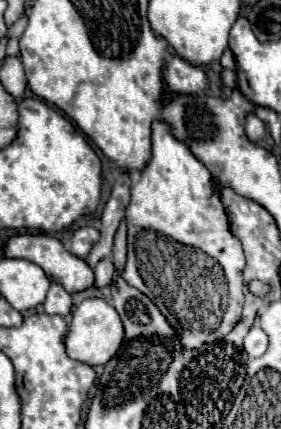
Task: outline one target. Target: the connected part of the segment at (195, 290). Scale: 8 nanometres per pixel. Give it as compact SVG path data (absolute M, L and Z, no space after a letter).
M156 120L152 122L152 156L148 160L148 164L142 168L140 172L140 180L132 186L132 198L130 198L130 204L126 208L126 222L128 222L128 260L126 260L126 268L122 272L124 280L138 288L140 292L144 292L156 306L160 306L160 310L164 312L164 316L168 318L168 322L176 328L176 330L182 330L180 332L180 340L182 340L182 346L186 350L192 350L192 348L200 348L204 346L206 342L216 342L220 340L222 336L226 336L240 320L240 314L242 314L242 306L244 306L244 294L242 294L242 270L244 270L244 252L242 252L242 244L240 240L230 232L230 224L228 224L228 216L224 212L224 206L220 202L220 192L216 190L216 182L212 178L212 174L208 172L208 168L190 152L190 148L178 140L172 132L170 132L170 126L162 120Z

